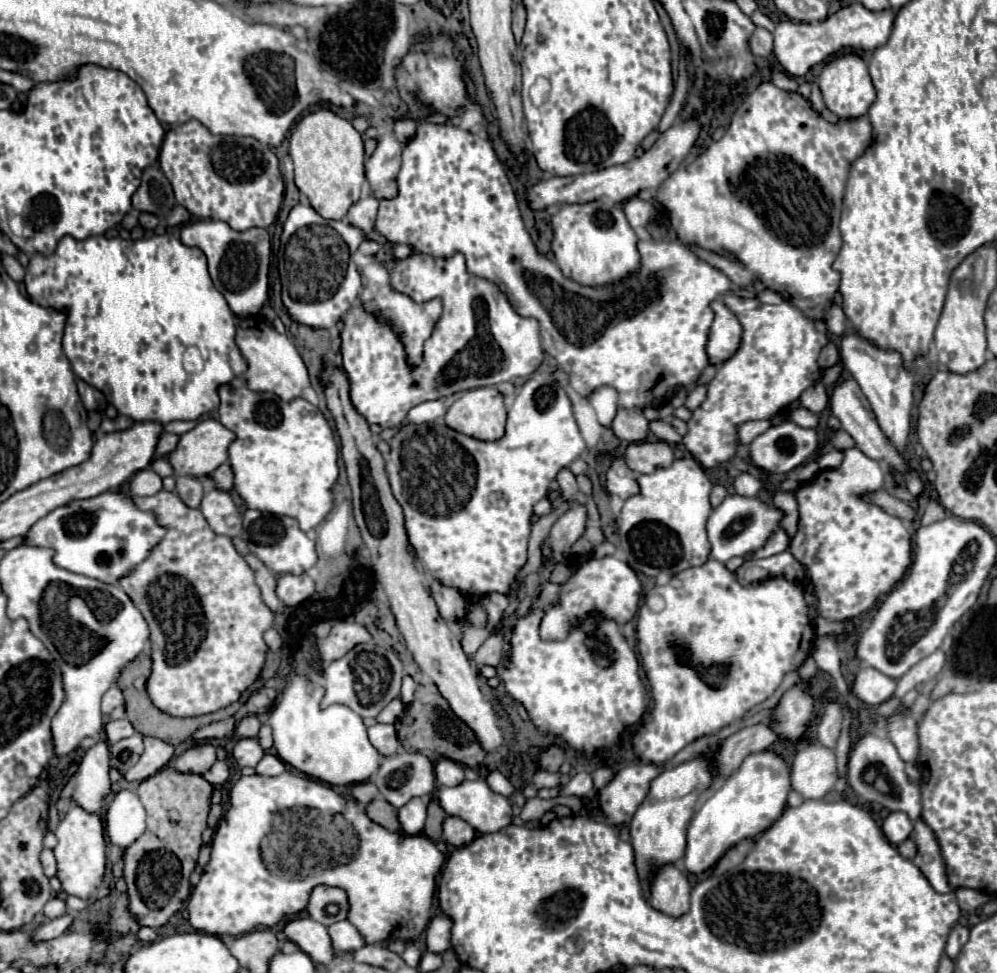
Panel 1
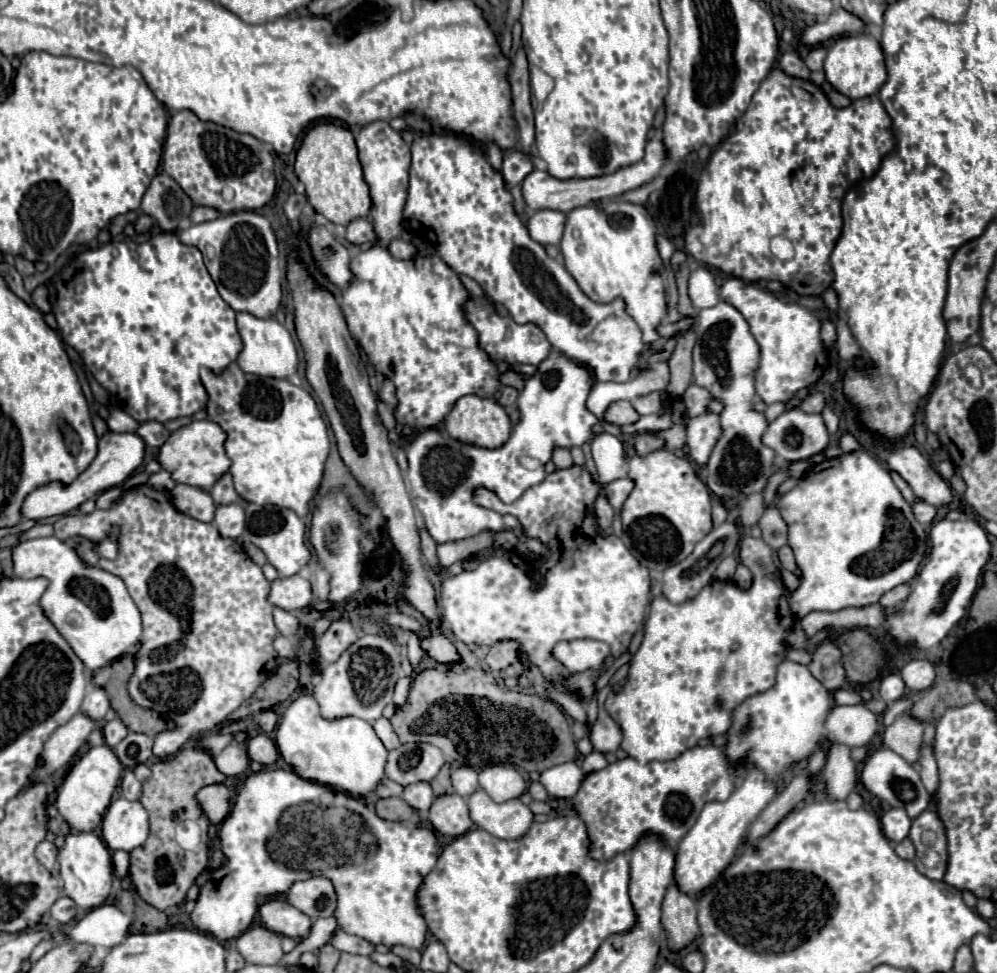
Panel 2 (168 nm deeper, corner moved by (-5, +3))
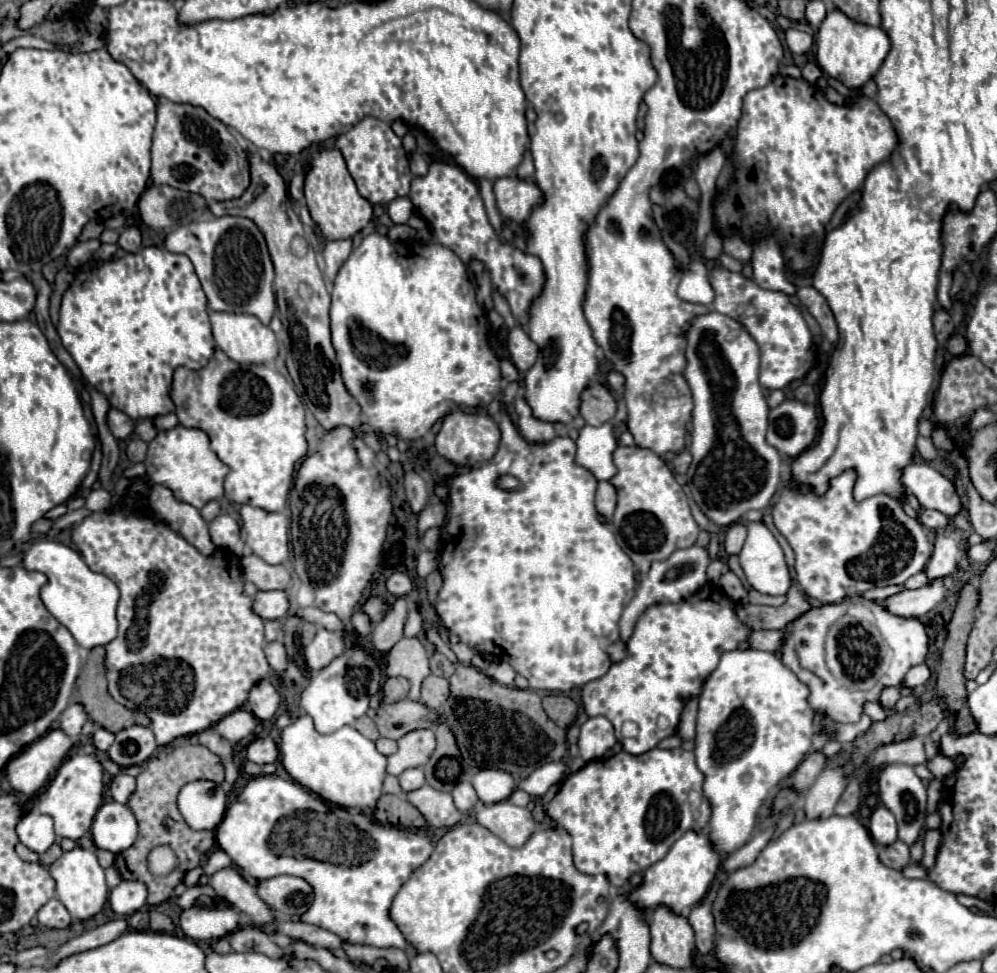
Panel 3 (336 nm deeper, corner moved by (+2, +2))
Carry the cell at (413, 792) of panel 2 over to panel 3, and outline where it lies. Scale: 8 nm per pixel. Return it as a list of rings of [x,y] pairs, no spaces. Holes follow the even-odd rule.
[[[421,768],[405,770],[405,772],[399,776],[399,782],[401,782],[401,790],[403,790],[403,792],[413,792],[413,790],[417,790],[417,788],[421,788],[421,786],[425,784],[423,770],[421,770]]]

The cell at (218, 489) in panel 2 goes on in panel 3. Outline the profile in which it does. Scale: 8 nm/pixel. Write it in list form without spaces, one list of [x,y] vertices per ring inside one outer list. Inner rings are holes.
[[[209,500],[203,508],[201,508],[201,516],[207,520],[207,522],[211,522],[217,514],[221,512],[221,506],[219,506],[219,500]]]

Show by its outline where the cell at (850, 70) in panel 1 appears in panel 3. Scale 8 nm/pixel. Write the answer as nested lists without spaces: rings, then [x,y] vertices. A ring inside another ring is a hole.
[[[833,10],[827,14],[817,34],[817,64],[825,74],[843,82],[847,88],[861,88],[877,74],[889,52],[889,46],[889,38],[881,28],[857,24],[843,12]]]

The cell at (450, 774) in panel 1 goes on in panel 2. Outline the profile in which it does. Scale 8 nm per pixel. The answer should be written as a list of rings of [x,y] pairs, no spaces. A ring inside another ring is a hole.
[[[456,767],[452,771],[452,785],[460,797],[470,797],[478,789],[478,773],[472,767]]]

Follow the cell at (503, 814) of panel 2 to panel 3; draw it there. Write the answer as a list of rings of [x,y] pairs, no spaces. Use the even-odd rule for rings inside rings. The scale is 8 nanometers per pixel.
[[[479,800],[473,806],[473,818],[477,824],[489,828],[489,832],[515,848],[523,846],[537,828],[533,814],[527,808],[511,804],[509,800],[497,804],[485,804]]]

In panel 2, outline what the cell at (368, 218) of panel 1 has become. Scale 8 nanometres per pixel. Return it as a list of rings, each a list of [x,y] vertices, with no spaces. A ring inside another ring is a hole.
[[[360,217],[360,219],[354,219],[348,227],[346,227],[346,239],[352,243],[352,245],[362,245],[362,243],[372,243],[374,241],[374,231],[372,231],[372,225],[368,219]]]

